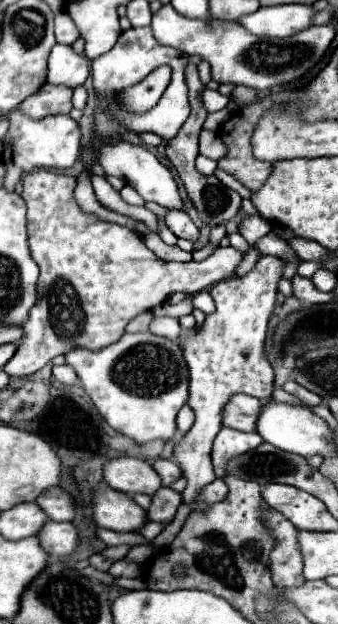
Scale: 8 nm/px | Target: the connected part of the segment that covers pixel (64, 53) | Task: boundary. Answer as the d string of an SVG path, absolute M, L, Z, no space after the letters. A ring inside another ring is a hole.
M56 44L48 58L48 82L76 88L86 82L90 64L84 54L76 54L72 46Z

